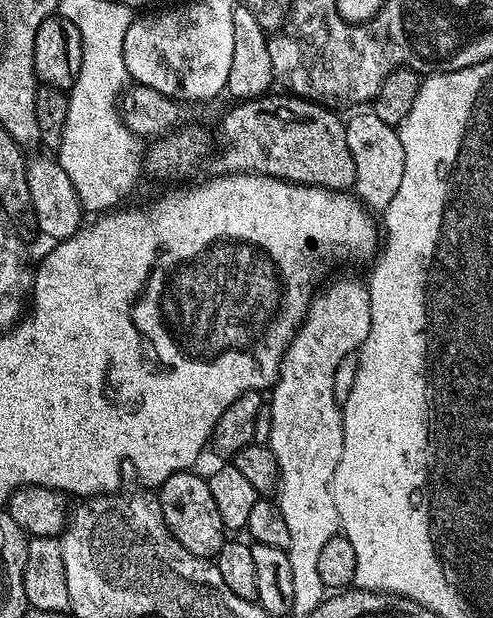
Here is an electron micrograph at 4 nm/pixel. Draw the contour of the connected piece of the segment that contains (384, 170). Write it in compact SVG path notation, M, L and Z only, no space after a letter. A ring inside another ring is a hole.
M363 109L345 123L347 147L354 158L356 181L353 186L354 194L369 210L382 212L395 197L399 184L403 181L404 150L399 141L396 128L391 128L371 109Z

